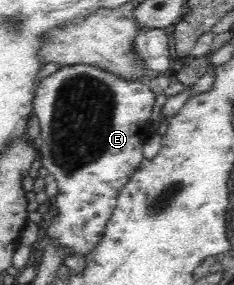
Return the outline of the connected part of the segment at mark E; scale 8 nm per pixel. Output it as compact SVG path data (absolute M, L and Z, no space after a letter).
M72 65L62 67L46 76L34 87L33 112L39 119L41 131L41 173L54 175L58 191L55 195L56 215L48 225L47 235L64 244L66 254L86 255L98 243L106 220L113 212L118 190L136 172L146 158L143 147L152 137L150 117L156 105L156 95L149 85L126 81L98 67Z

